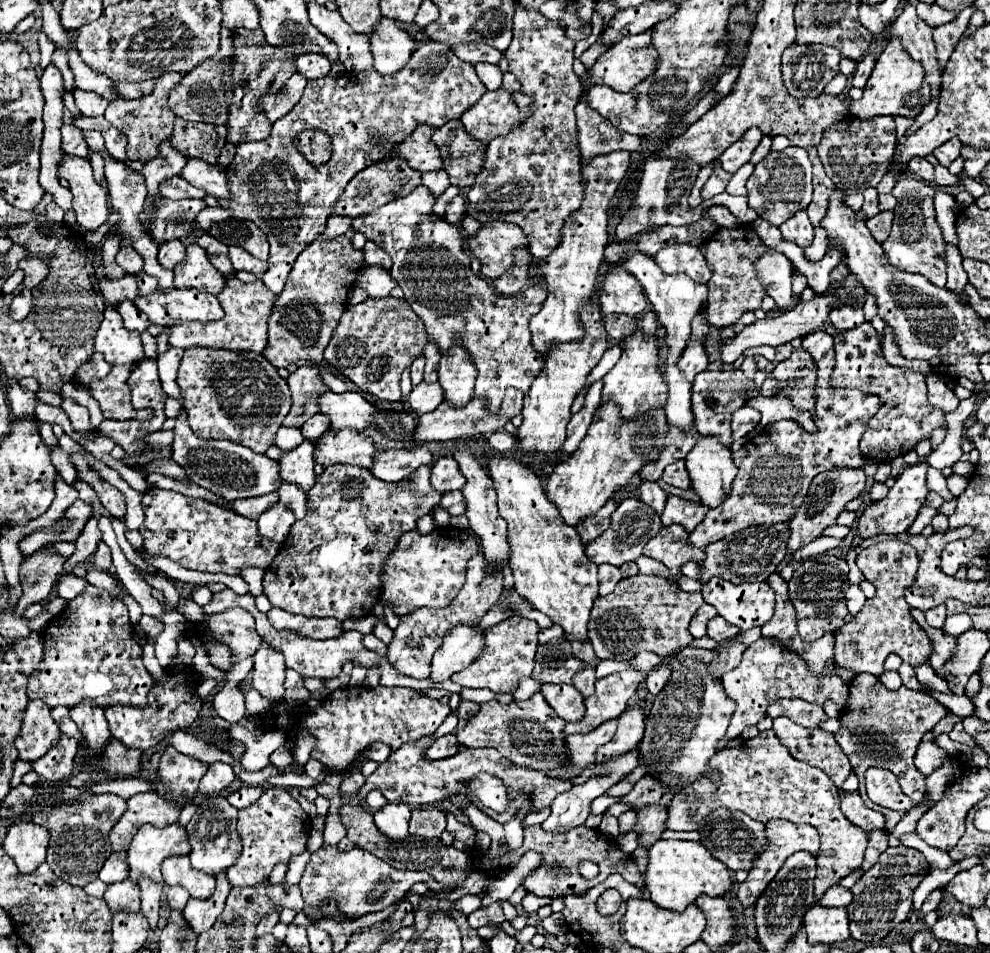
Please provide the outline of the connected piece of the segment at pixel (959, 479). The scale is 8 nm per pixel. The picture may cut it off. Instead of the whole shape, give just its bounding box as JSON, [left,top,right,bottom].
[948,474,968,498]

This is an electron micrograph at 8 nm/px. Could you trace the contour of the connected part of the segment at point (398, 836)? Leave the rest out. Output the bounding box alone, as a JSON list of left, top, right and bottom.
[374,804,412,840]

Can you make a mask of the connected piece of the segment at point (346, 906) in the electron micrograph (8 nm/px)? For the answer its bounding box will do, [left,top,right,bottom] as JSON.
[298,843,450,922]

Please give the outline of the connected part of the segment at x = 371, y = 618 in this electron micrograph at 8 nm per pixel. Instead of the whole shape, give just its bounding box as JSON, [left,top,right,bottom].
[343,614,376,634]

